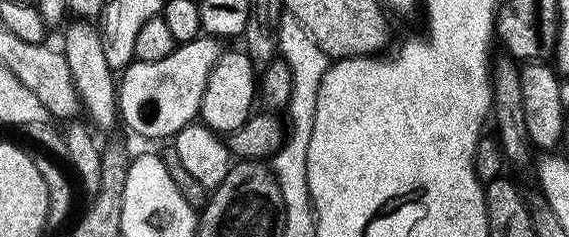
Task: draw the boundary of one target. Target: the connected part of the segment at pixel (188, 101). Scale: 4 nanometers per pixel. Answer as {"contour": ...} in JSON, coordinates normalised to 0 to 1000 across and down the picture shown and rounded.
{"contour":[[[351,160],[320,198],[318,186],[306,194],[286,257],[236,257],[211,304],[202,430],[209,502],[230,549],[262,586],[295,591],[348,498],[360,363],[385,228],[380,160]]]}

